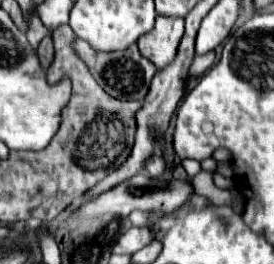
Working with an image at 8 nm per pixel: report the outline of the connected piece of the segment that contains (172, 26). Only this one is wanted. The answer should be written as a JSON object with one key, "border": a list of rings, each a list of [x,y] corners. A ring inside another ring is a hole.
{"border":[[[158,16],[154,30],[138,40],[138,50],[160,70],[162,66],[166,66],[166,62],[174,60],[182,34],[184,34],[182,18]]]}

